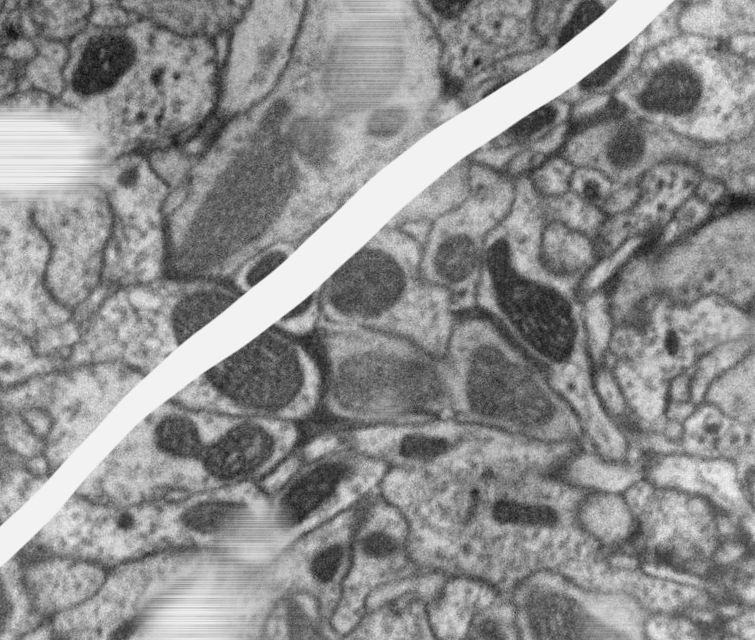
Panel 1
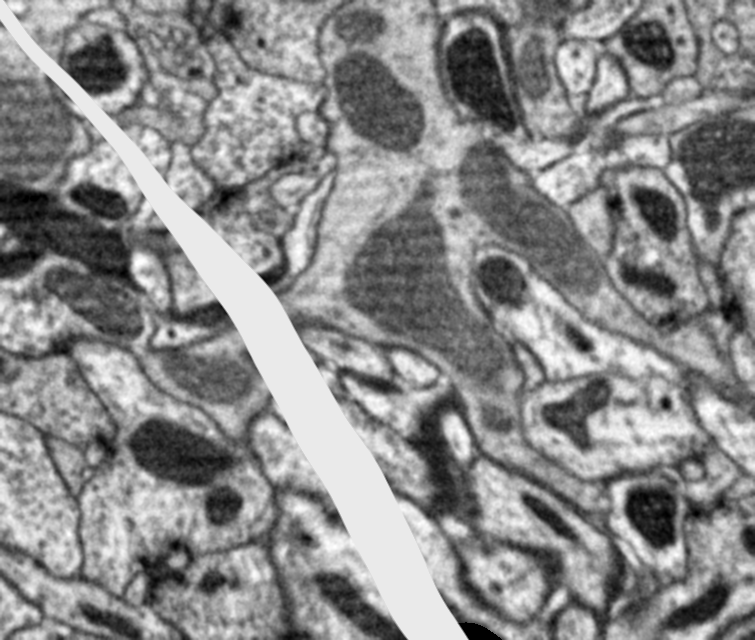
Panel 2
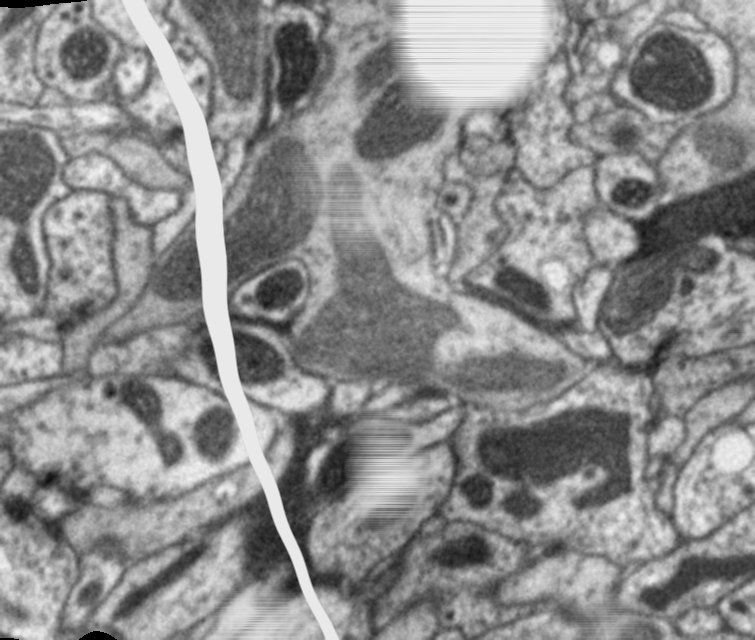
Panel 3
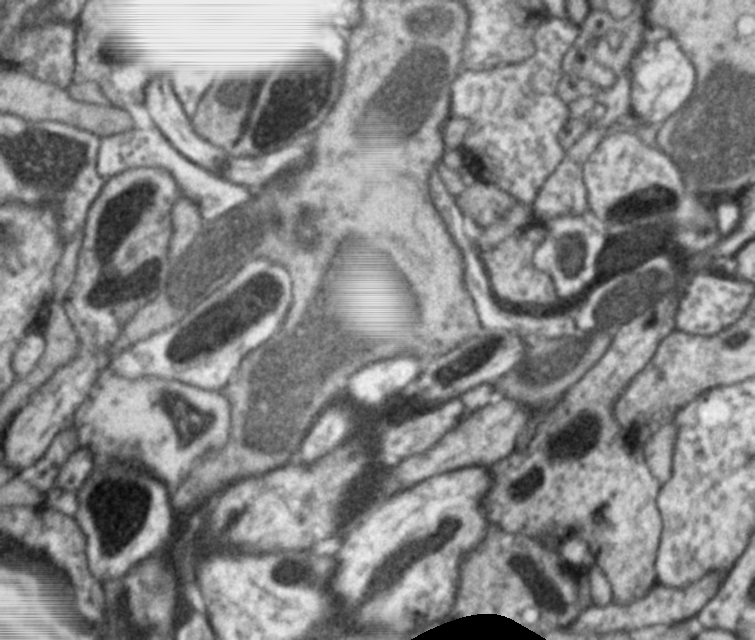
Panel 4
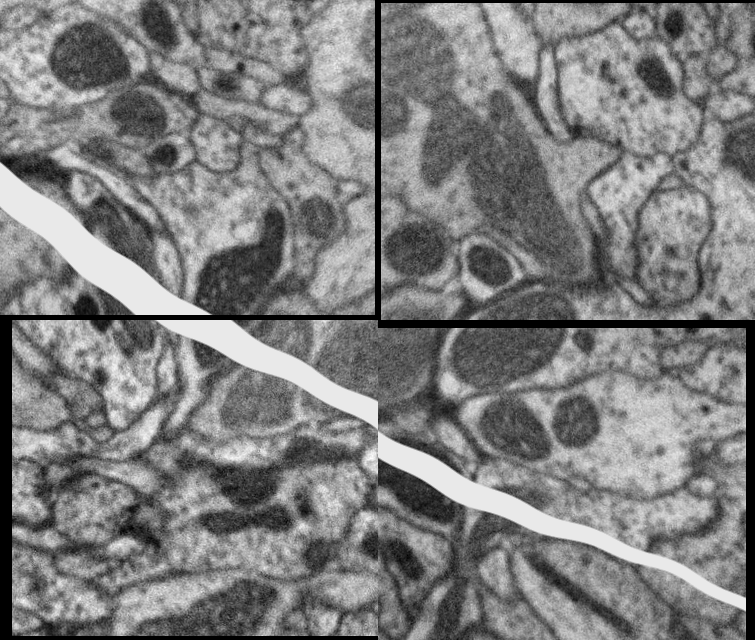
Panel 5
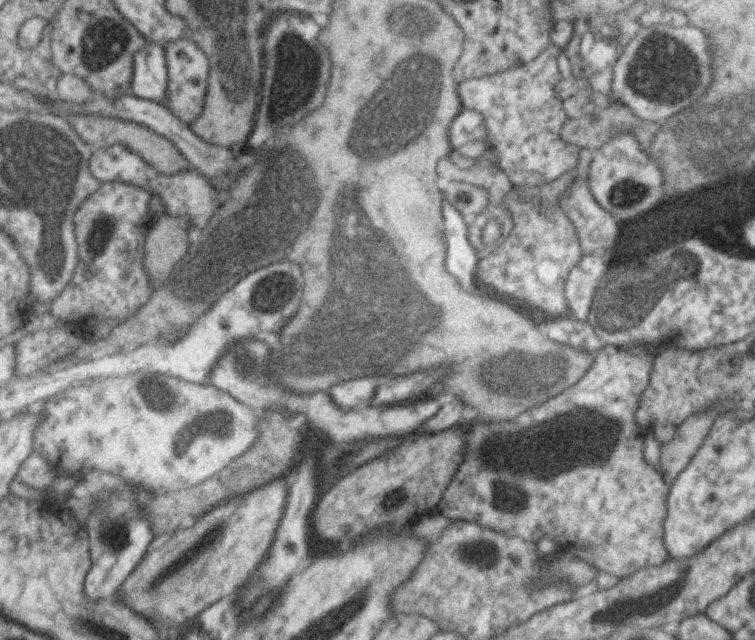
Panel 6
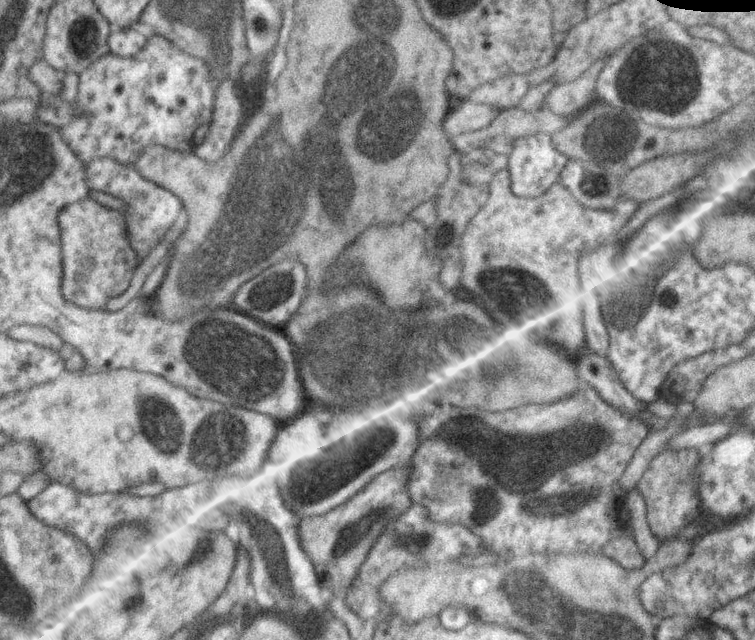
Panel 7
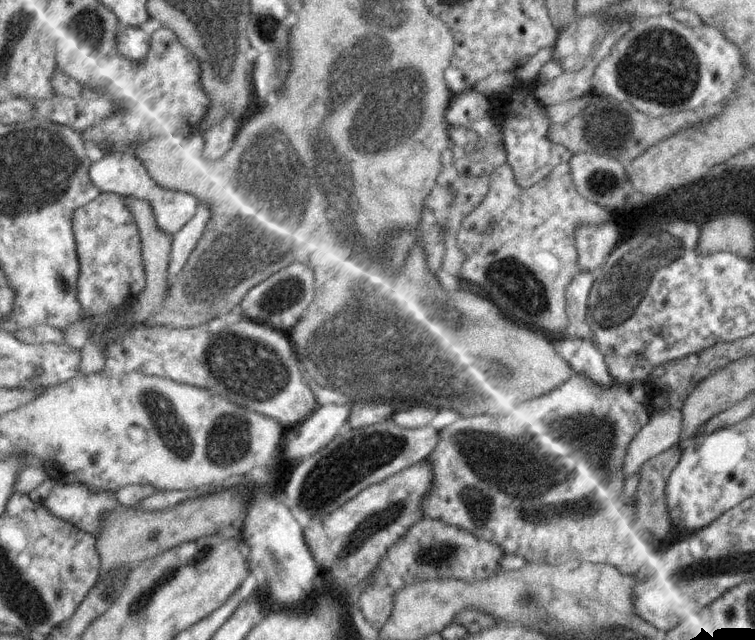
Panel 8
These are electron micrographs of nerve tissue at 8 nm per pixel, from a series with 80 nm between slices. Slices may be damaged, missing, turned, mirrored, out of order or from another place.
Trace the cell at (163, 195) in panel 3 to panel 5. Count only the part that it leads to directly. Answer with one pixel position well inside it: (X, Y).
(616, 195)

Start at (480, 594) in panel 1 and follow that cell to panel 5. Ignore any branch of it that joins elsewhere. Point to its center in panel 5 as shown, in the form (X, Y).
(322, 623)

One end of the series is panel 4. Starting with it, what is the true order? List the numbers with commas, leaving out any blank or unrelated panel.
4, 2, 6, 3, 8, 7, 5, 1

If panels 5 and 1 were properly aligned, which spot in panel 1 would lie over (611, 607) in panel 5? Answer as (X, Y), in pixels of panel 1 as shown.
(135, 610)

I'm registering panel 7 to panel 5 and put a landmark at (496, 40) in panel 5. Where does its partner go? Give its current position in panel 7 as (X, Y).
(280, 59)

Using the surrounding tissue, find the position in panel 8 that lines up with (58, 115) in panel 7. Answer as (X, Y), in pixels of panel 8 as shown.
(69, 117)

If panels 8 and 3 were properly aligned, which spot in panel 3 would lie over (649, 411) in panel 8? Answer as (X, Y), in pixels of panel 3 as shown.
(657, 415)

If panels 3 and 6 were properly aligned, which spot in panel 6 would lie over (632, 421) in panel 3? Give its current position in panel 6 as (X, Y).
(629, 423)

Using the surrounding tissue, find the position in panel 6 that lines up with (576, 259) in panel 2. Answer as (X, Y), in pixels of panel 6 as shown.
(192, 275)

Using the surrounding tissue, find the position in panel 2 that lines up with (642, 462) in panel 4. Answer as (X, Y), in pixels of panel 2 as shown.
(96, 477)

